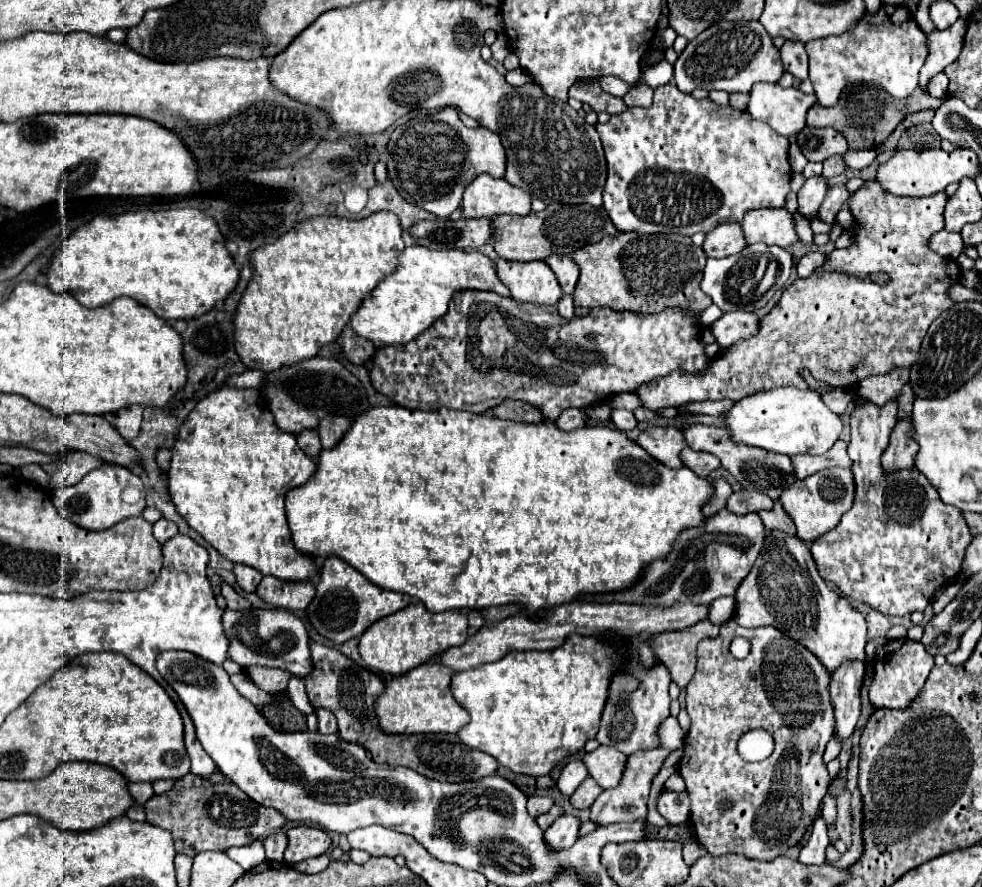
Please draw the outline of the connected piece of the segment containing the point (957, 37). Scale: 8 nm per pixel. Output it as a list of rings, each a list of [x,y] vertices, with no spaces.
[[[958,19],[952,27],[944,29],[944,31],[934,31],[928,35],[928,47],[930,47],[930,55],[920,71],[920,89],[928,93],[928,75],[938,75],[940,71],[944,71],[946,65],[954,63],[956,57],[962,51],[962,43],[964,43],[964,35],[966,35],[966,19]]]

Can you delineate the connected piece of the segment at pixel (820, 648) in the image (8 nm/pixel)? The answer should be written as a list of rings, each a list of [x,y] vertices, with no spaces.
[[[766,531],[762,551],[752,567],[752,571],[744,577],[736,591],[736,611],[734,611],[736,623],[742,627],[762,627],[772,625],[780,631],[784,631],[788,637],[796,639],[798,643],[804,643],[818,659],[828,667],[828,671],[834,671],[844,659],[864,659],[864,647],[866,647],[866,621],[864,617],[852,607],[848,599],[840,599],[840,595],[830,589],[824,579],[816,571],[816,563],[810,555],[808,545],[796,537],[788,535],[784,531]]]

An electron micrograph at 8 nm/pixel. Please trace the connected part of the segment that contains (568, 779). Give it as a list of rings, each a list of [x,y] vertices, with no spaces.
[[[572,759],[572,761],[568,761],[568,763],[562,767],[562,773],[560,773],[556,785],[558,785],[558,789],[560,789],[562,793],[568,793],[568,795],[570,795],[570,793],[576,791],[576,787],[578,787],[586,777],[588,777],[588,771],[586,771],[584,763],[582,763],[580,759]]]

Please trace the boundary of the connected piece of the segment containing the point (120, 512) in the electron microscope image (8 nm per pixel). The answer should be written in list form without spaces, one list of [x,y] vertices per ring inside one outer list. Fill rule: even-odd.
[[[104,463],[102,467],[98,467],[96,471],[90,471],[88,475],[84,475],[84,479],[72,487],[62,487],[54,491],[54,503],[58,507],[58,511],[72,523],[92,529],[92,531],[100,531],[100,529],[108,529],[114,523],[132,517],[132,515],[140,515],[142,509],[146,507],[144,503],[144,483],[138,475],[134,475],[132,471],[128,471],[122,465],[114,465],[114,463]],[[126,487],[140,487],[142,495],[136,503],[126,503],[122,499],[122,491]]]

